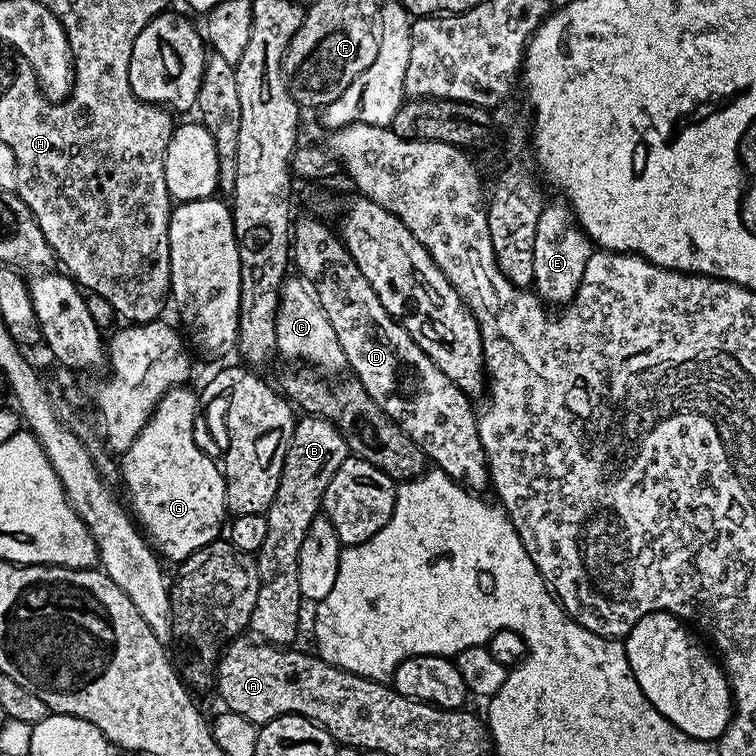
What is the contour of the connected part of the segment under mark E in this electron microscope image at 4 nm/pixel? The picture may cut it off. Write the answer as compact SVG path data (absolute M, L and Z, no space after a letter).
M564 202L560 204L545 203L542 214L538 218L538 226L534 234L534 274L532 284L534 292L541 301L549 305L567 305L576 297L584 271L592 257L594 245L578 227L572 210Z

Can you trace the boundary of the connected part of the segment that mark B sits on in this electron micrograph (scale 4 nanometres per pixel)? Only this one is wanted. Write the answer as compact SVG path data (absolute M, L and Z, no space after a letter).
M304 414L297 419L292 437L288 439L278 490L266 513L266 542L262 542L256 556L261 582L250 628L265 642L288 646L296 636L296 623L300 620L302 605L298 590L298 550L302 550L302 538L310 530L310 522L321 515L326 486L330 486L334 470L338 470L349 455L348 441L335 424L313 415Z

